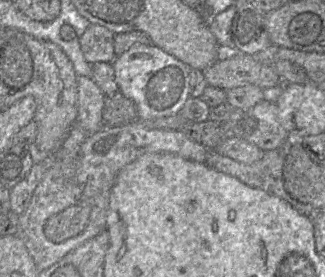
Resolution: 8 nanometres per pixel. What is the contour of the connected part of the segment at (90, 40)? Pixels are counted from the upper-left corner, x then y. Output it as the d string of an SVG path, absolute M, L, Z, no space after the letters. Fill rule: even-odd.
M91 23L80 38L85 60L91 65L97 62L112 63L116 57L114 36L115 33L107 28Z

